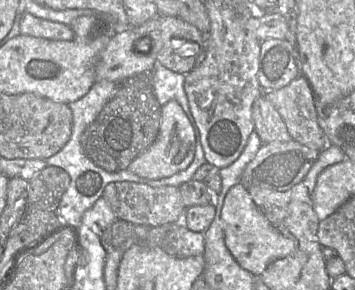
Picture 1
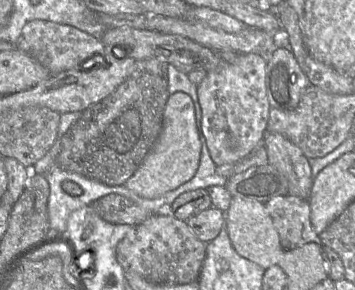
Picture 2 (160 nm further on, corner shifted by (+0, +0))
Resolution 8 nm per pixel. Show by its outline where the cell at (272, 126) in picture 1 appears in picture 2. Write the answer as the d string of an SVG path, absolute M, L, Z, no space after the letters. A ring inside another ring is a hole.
M266 132L263 145L268 163L287 179L288 195L309 200L314 178L310 160L302 150L276 132Z

